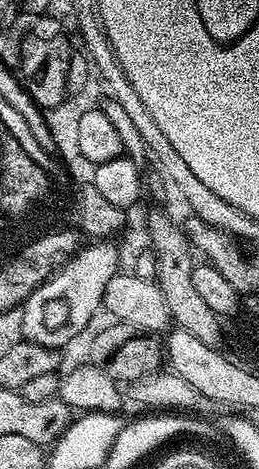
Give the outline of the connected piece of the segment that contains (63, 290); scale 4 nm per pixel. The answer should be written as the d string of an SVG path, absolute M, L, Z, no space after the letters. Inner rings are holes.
M102 239L90 246L79 248L61 268L55 268L51 276L35 287L20 306L22 333L25 340L40 347L64 350L69 341L74 341L90 325L90 320L103 308L104 291L108 279L120 272L118 249L109 240Z

